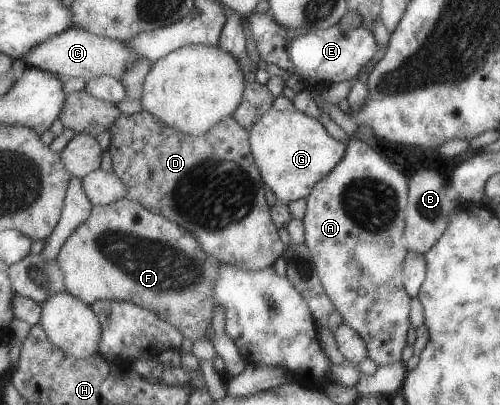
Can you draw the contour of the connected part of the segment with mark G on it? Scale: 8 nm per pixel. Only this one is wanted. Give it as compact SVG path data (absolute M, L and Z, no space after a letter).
M272 107L256 120L249 132L250 150L266 189L271 190L279 202L288 204L305 199L313 186L344 158L347 148L344 142L334 139L319 120L296 110L283 113Z

